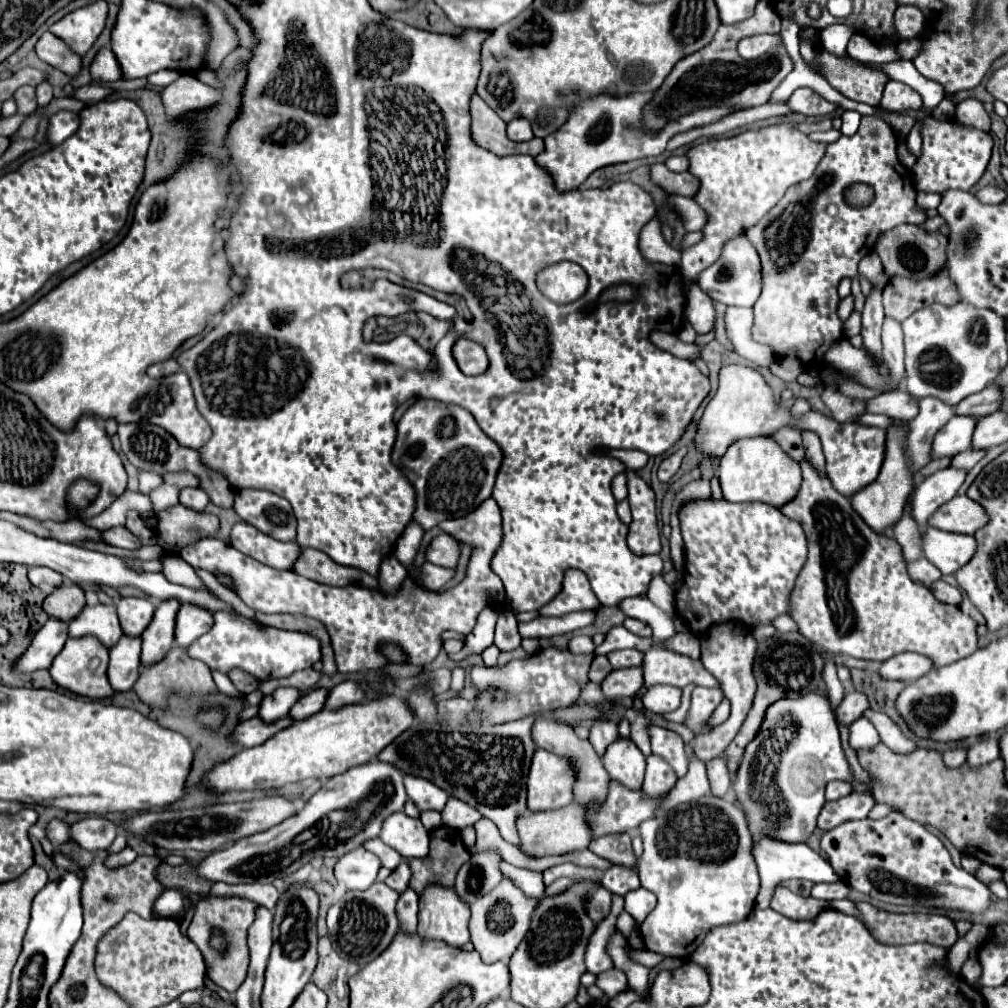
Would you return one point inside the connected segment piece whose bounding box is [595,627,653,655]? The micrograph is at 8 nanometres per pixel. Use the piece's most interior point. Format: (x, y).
(618, 638)

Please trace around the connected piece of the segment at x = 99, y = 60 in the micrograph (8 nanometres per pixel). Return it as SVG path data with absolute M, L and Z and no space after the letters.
M101 49L99 51L99 55L95 57L95 61L91 65L91 77L95 81L105 81L105 83L107 81L119 81L119 79L123 79L121 65L115 59L111 49Z

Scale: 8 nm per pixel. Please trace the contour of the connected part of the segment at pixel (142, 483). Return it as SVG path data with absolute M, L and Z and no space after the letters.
M143 471L143 473L139 475L139 491L145 493L145 495L149 495L149 493L159 485L159 483L161 483L161 477L159 477L157 473Z

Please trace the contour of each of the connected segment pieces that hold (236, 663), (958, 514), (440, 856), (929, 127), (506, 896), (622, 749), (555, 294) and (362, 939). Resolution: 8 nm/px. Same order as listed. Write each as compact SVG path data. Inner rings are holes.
M217 611L211 631L199 637L187 651L191 657L201 659L211 669L219 669L221 673L229 673L231 669L239 667L253 677L265 681L275 677L287 677L299 669L313 667L321 659L321 641L301 631L285 631L265 625L257 627L257 621L251 621L247 617L233 619L229 611Z
M957 495L951 501L943 503L929 519L929 525L949 531L949 533L965 533L965 535L975 535L979 529L987 525L987 515L985 509L969 499L967 495Z
M439 827L431 833L431 851L425 859L409 859L413 879L411 889L421 895L429 885L451 887L455 883L455 875L463 863L471 859L465 849L459 831L449 827Z
M927 117L921 137L923 149L917 163L911 169L917 191L927 193L943 193L949 189L969 191L981 179L993 147L993 139L987 133L971 127L961 127L957 123L941 123L935 121L933 117Z
M503 877L503 881L495 887L495 891L491 891L487 897L479 899L477 903L471 905L471 921L469 921L469 931L471 931L471 941L475 951L481 955L481 959L485 963L493 963L493 961L509 961L513 951L517 949L517 945L521 943L521 939L525 937L525 933L529 931L529 923L531 923L531 915L537 907L539 899L531 899L527 897L519 887L513 885L513 881L509 877ZM495 905L499 905L499 917L491 917L489 913L493 913Z
M617 739L609 745L603 765L613 781L629 787L631 791L641 789L645 775L645 757L631 739Z
M570 261L545 267L537 275L537 285L543 295L555 303L577 301L588 288L588 277L581 266Z
M375 881L365 891L347 891L341 901L331 905L331 909L327 911L327 927L337 955L341 955L341 959L345 961L357 963L359 967L365 967L369 961L379 957L399 931L399 921L395 915L397 899L397 891L391 891L391 887L387 887L385 883Z

